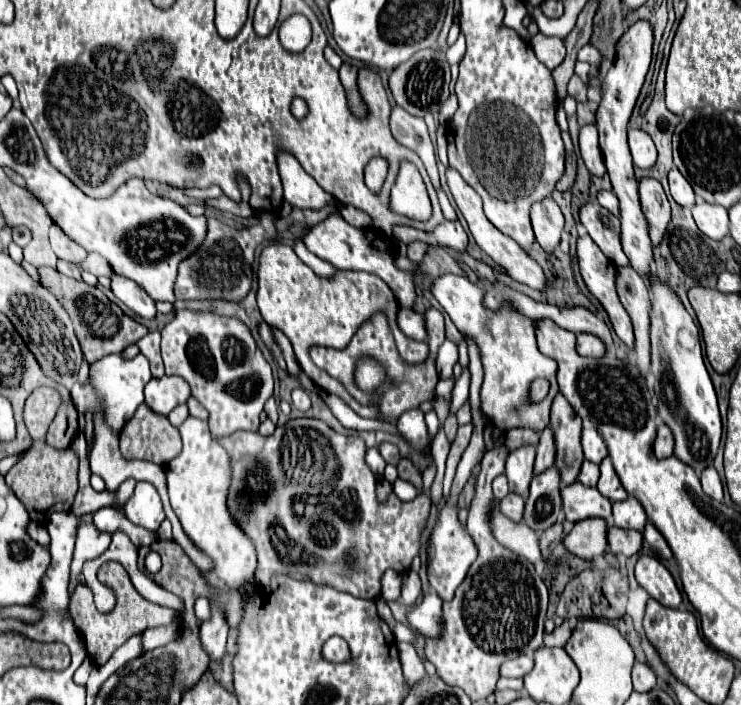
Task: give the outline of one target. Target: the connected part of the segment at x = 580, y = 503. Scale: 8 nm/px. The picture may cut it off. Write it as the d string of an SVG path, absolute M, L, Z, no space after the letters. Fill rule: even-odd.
M579 482L561 488L563 514L567 522L579 522L585 518L611 518L611 502L597 494L597 488L581 486Z

